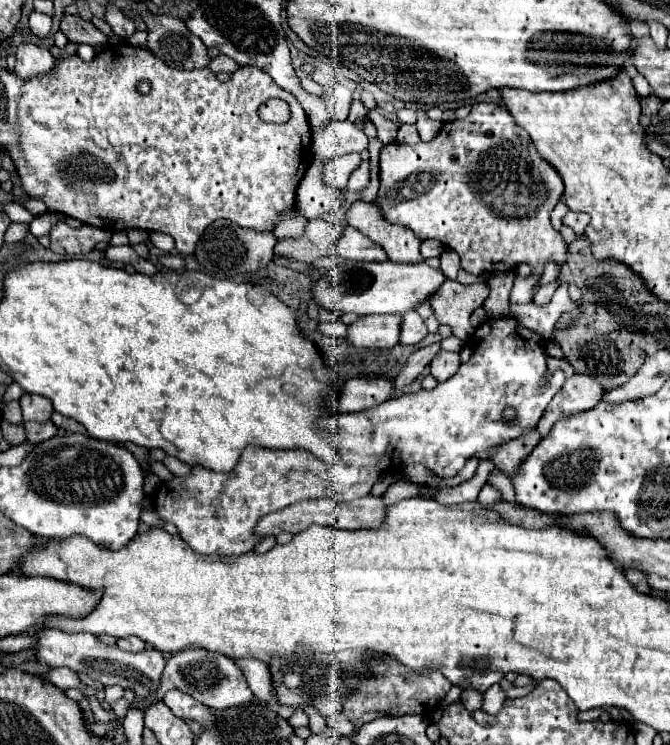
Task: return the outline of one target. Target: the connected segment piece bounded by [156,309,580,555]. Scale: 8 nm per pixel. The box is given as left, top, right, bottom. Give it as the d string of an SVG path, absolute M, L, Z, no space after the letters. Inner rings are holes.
M580 309L562 313L548 339L536 331L526 329L512 315L490 319L482 323L474 331L474 335L464 343L460 351L460 369L456 371L456 375L452 375L444 383L438 383L438 387L434 387L432 391L422 389L418 393L388 399L382 405L376 405L366 411L342 413L338 417L324 417L320 421L320 427L324 431L332 431L336 423L340 425L334 433L338 455L340 455L340 461L336 465L326 467L324 461L316 459L312 453L306 453L302 449L272 451L272 449L250 447L242 453L234 473L216 473L206 467L194 465L188 477L174 477L172 481L164 483L156 497L156 511L164 521L174 523L178 527L182 539L194 551L204 555L212 555L212 553L238 555L238 553L252 551L254 545L260 541L260 537L256 537L252 529L264 515L290 507L298 501L320 499L320 497L330 497L336 501L354 501L366 497L380 473L400 469L404 463L422 463L438 477L454 477L468 459L476 457L478 453L486 451L492 445L520 437L522 433L526 433L526 429L534 429L538 425L546 405L562 389L566 381L562 369L558 369L544 387L540 385L540 379L546 375L546 359L550 357L548 343L550 341L556 343L556 333L578 323L578 319L580 319ZM506 405L512 405L518 411L518 419L512 425L502 421L502 411Z

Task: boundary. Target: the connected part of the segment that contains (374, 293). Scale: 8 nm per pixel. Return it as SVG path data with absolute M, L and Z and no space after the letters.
M346 261L324 277L318 279L314 287L314 301L326 309L356 311L360 315L370 313L406 313L416 309L420 303L430 299L430 293L436 293L446 281L442 269L434 269L428 263L358 263Z

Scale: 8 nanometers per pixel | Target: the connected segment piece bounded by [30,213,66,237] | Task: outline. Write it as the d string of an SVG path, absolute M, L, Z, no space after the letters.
M50 213L50 215L42 215L42 217L36 217L32 223L30 223L30 233L34 237L40 237L40 235L48 235L52 225L58 223L58 221L64 221L66 217L62 215L56 215L56 213Z

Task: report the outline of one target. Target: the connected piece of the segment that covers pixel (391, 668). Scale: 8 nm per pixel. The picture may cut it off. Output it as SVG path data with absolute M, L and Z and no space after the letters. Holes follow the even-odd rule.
M390 657L384 663L374 665L374 671L376 673L372 679L362 681L362 687L346 697L344 715L354 723L356 729L360 729L364 723L382 715L398 715L398 717L408 713L422 715L426 711L424 703L440 703L444 695L448 693L448 689L452 687L442 673L426 671L420 675L420 673L414 673L412 669L406 669L402 663ZM416 697L424 697L424 699L416 699Z

